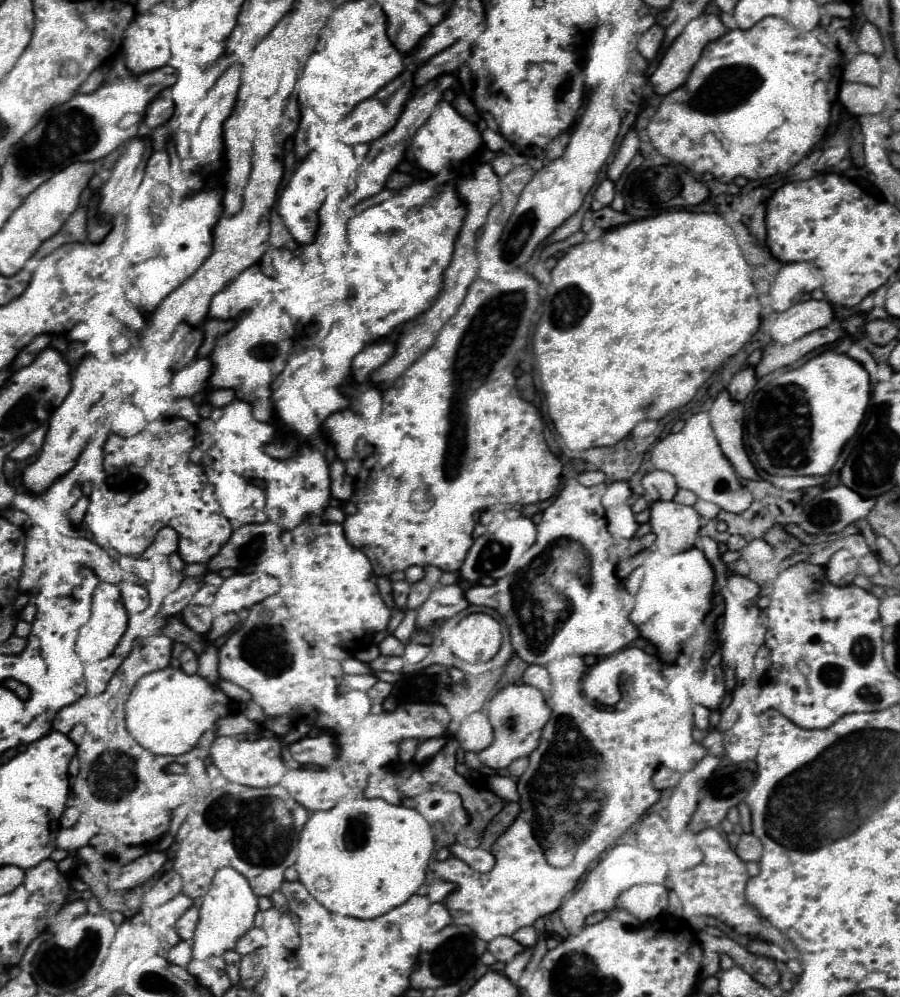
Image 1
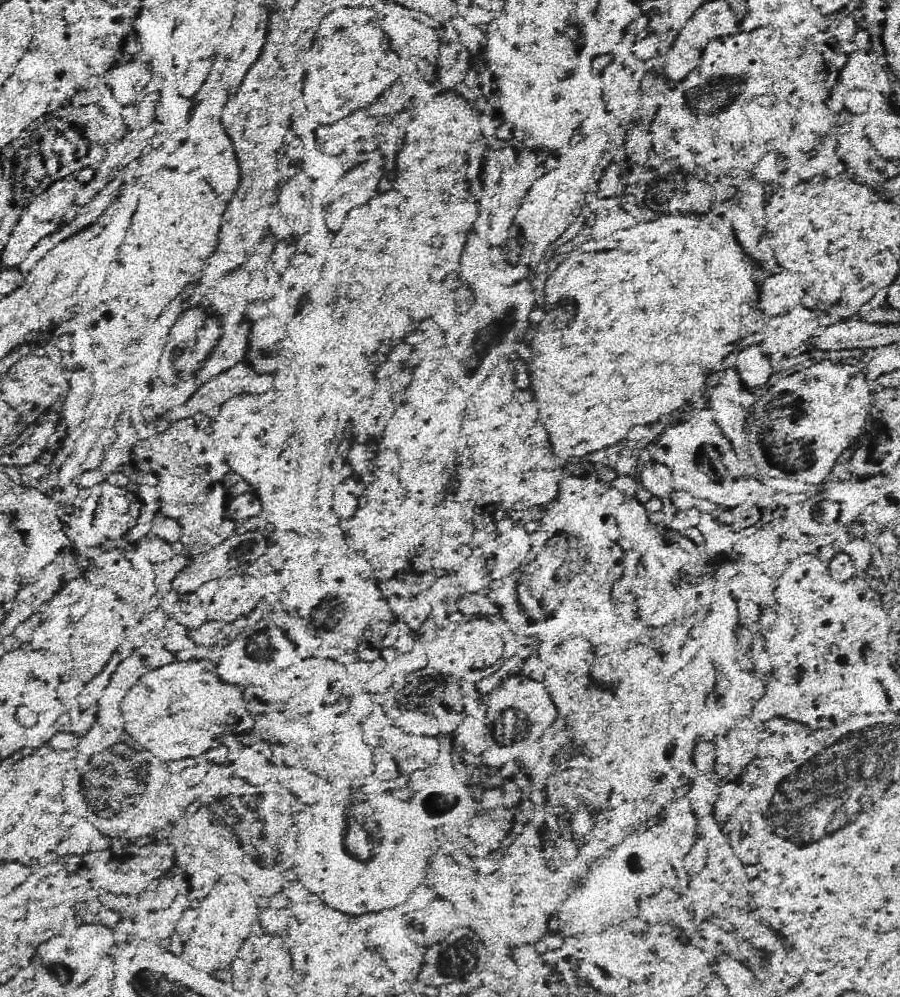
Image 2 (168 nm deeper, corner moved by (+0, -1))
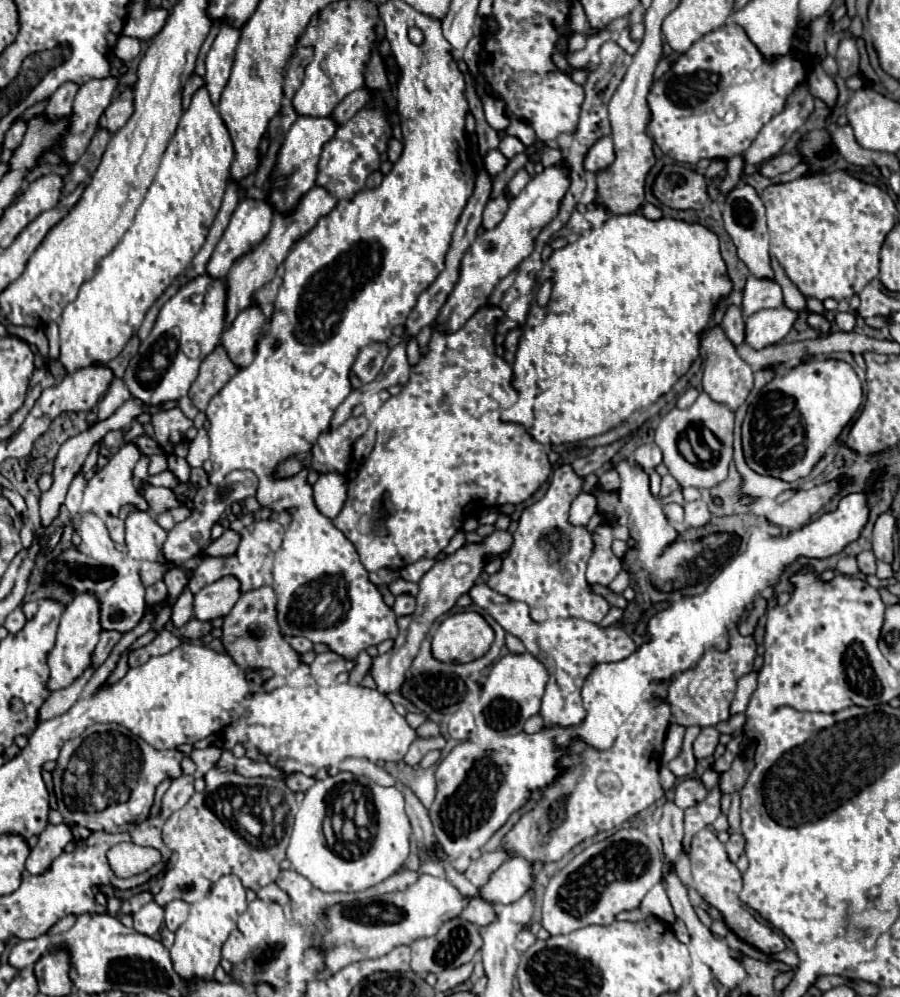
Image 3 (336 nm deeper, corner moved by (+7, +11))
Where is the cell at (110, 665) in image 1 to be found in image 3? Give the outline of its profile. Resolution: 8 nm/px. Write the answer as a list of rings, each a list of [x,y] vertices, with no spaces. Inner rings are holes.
[[[89,667],[79,679],[75,679],[69,687],[65,689],[59,689],[59,691],[53,691],[47,701],[41,705],[39,709],[39,721],[47,721],[47,719],[53,719],[61,713],[65,713],[67,709],[71,709],[71,705],[79,699],[81,695],[81,689],[85,687],[85,683],[89,681],[89,677],[93,675],[93,667]]]

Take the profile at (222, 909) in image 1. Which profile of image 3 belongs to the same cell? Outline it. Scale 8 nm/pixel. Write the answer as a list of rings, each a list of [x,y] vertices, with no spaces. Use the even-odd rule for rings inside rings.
[[[221,877],[201,903],[191,905],[189,919],[175,931],[175,943],[171,947],[171,961],[175,973],[183,981],[211,981],[213,971],[221,961],[221,947],[227,941],[229,933],[237,927],[237,917],[245,911],[245,887],[241,885],[239,877]]]

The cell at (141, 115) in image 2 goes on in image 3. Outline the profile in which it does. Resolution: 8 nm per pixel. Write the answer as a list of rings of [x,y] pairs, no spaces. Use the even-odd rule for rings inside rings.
[[[125,89],[117,99],[111,101],[111,105],[105,109],[103,117],[99,117],[99,127],[107,129],[109,133],[119,131],[125,121],[131,117],[133,113],[133,91]]]

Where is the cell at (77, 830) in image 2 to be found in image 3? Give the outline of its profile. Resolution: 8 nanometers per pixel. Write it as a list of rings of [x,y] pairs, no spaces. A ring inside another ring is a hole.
[[[47,825],[47,829],[39,835],[37,845],[31,849],[31,855],[27,857],[27,873],[45,873],[51,867],[51,861],[55,861],[55,857],[63,853],[69,841],[73,841],[69,825]]]

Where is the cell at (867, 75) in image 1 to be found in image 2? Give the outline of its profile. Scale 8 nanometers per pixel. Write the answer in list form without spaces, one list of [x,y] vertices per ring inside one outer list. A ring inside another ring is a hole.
[[[856,49],[850,57],[846,67],[838,73],[838,79],[848,89],[868,89],[876,77],[876,59],[868,51]]]

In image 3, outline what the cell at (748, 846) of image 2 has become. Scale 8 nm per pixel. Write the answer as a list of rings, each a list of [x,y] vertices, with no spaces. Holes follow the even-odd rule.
[[[731,833],[731,839],[725,843],[727,855],[731,863],[737,863],[737,859],[743,855],[743,847],[745,847],[745,839],[741,833]]]

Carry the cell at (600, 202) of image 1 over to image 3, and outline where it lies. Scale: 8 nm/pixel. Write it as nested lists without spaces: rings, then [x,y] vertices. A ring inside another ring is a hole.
[[[601,137],[599,141],[595,141],[595,145],[591,145],[591,149],[587,151],[585,157],[585,169],[591,173],[597,173],[601,169],[605,169],[607,165],[611,165],[611,161],[615,159],[613,153],[613,141],[611,137]]]

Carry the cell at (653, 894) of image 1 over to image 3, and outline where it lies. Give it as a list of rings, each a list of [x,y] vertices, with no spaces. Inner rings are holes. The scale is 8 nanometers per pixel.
[[[657,883],[643,899],[641,903],[641,911],[647,917],[655,917],[663,923],[673,923],[675,915],[673,915],[673,907],[669,903],[669,897],[665,893],[665,887],[661,883]]]

